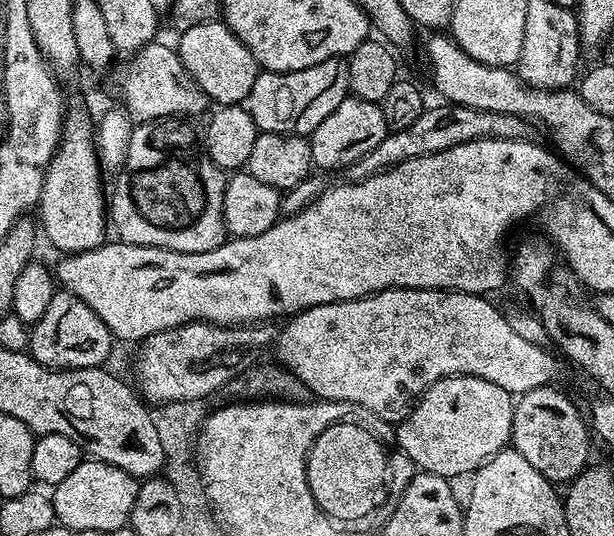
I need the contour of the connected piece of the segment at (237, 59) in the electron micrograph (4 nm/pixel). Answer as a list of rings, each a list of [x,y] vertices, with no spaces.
[[[224,22],[194,25],[194,29],[179,32],[178,39],[180,60],[186,73],[194,77],[202,93],[206,93],[213,104],[240,105],[247,100],[262,68],[250,53],[250,49],[246,49],[246,45],[238,41],[238,37]]]

